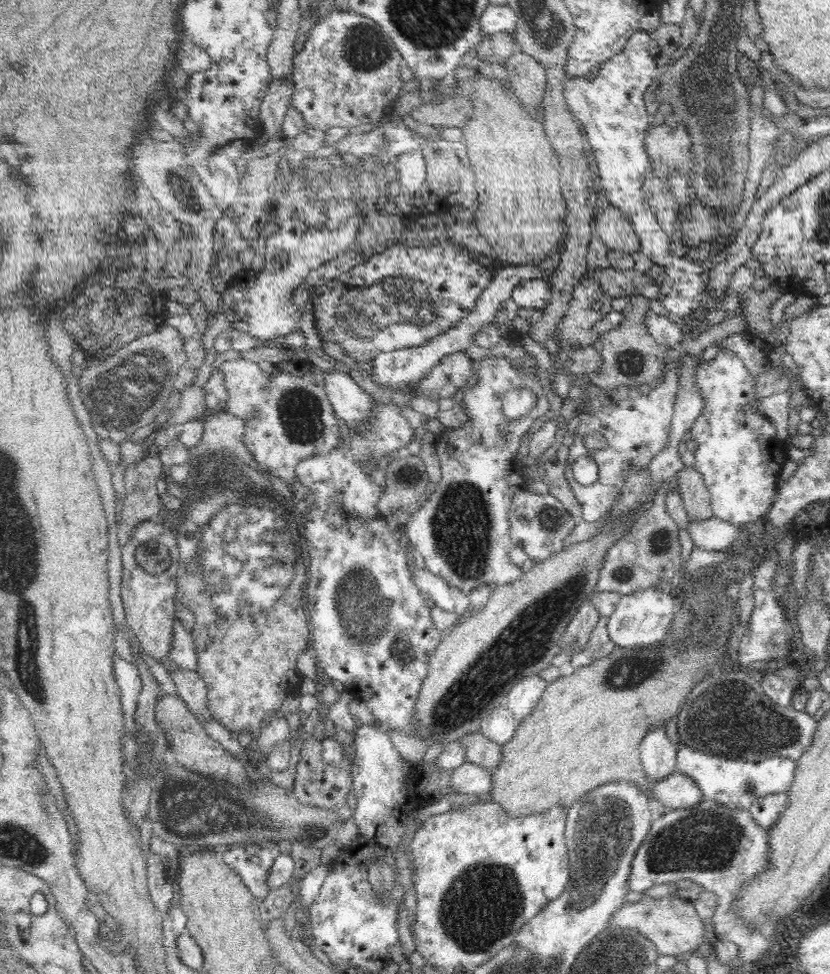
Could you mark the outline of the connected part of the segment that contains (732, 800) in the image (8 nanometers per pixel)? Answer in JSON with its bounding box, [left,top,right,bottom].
[676,742,796,811]

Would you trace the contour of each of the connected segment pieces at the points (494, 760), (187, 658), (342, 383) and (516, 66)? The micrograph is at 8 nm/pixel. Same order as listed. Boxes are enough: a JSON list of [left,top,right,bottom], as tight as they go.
[[460,731,502,770],[169,620,199,671],[325,366,374,428],[503,49,547,111]]

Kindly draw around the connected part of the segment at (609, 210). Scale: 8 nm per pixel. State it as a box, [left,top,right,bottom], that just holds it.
[594,205,640,254]

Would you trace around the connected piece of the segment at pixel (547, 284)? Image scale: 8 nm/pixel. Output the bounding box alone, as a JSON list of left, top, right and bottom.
[510,278,553,316]

